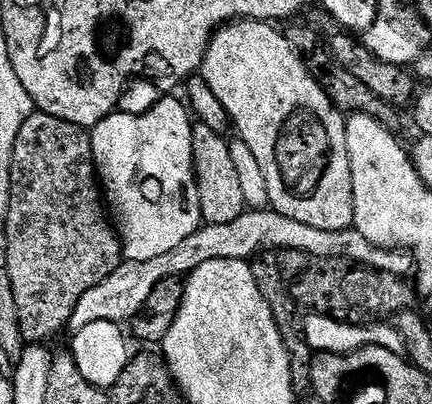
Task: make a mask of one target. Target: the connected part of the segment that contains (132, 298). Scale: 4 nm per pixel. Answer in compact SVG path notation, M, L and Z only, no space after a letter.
M247 211L234 219L232 223L202 224L195 235L187 235L179 247L166 251L156 259L146 261L125 261L103 283L91 287L79 303L75 303L75 311L67 326L70 334L83 331L91 323L115 321L118 323L132 322L133 316L147 303L155 286L163 283L163 279L179 277L188 278L203 263L211 263L211 259L235 259L249 261L261 250L303 251L311 259L343 259L355 265L366 265L369 269L378 269L380 273L390 273L396 277L408 278L414 272L413 254L404 249L384 249L375 243L367 243L363 235L355 228L343 231L322 231L319 227L311 227L299 223L296 219L287 219L287 215L279 215L272 211Z

